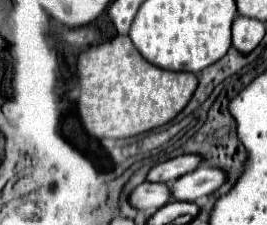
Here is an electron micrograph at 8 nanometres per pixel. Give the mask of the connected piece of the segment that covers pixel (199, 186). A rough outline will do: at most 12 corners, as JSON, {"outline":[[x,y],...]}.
{"outline":[[199,165],[171,185],[171,199],[193,203],[219,189],[221,169]]}

